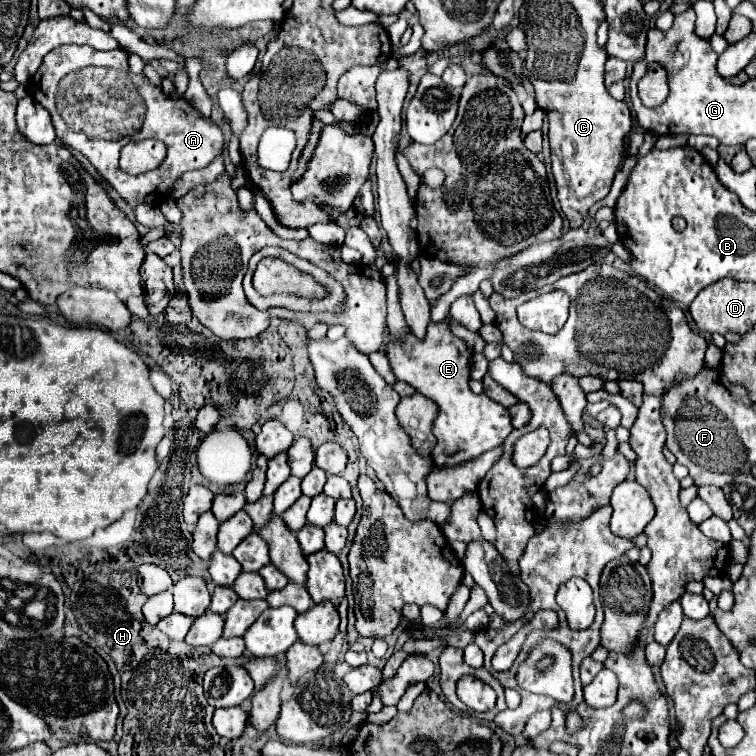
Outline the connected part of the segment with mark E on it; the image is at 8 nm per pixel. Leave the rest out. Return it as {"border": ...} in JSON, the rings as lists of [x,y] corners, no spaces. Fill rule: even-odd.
{"border":[[[458,298],[452,308],[450,316],[442,322],[430,322],[426,336],[418,340],[412,332],[408,332],[400,340],[390,340],[386,344],[386,356],[398,380],[408,382],[420,394],[434,400],[440,408],[438,418],[434,422],[434,436],[436,445],[432,451],[432,459],[437,466],[454,466],[480,456],[486,450],[492,450],[502,444],[502,440],[512,432],[510,414],[504,406],[498,406],[488,396],[476,396],[470,386],[470,352],[466,344],[456,338],[450,330],[450,320],[462,324],[464,328],[478,330],[482,326],[480,314],[474,308],[472,298]]]}

